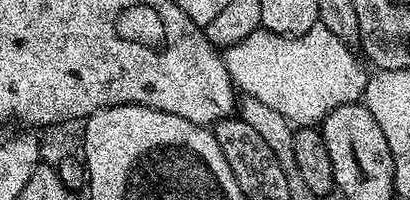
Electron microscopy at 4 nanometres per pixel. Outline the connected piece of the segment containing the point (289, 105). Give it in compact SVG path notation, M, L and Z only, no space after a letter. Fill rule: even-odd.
M321 23L299 37L285 37L261 28L252 31L248 39L227 46L223 61L235 86L245 96L260 99L272 111L280 111L295 127L314 127L337 105L353 105L365 94L367 66L350 49L353 48L347 42Z

